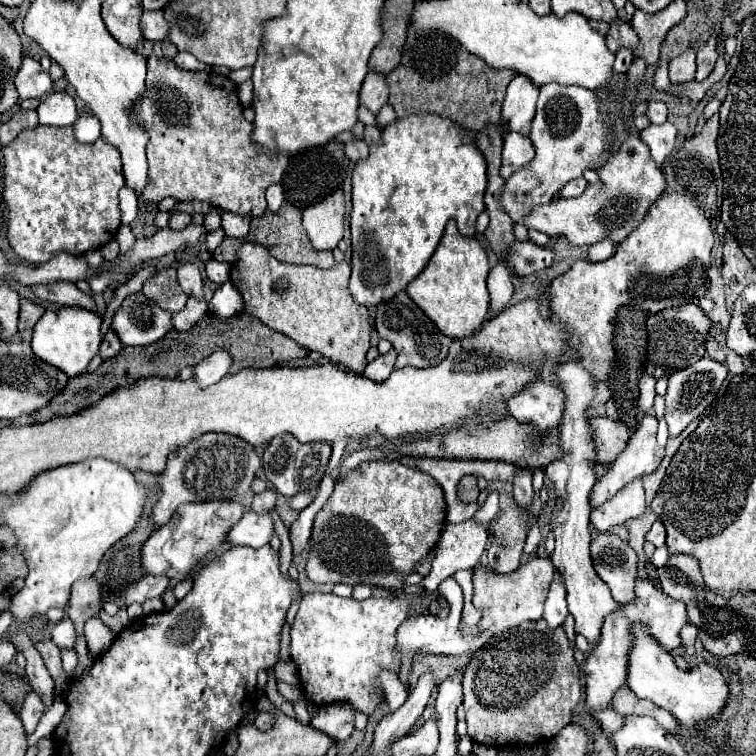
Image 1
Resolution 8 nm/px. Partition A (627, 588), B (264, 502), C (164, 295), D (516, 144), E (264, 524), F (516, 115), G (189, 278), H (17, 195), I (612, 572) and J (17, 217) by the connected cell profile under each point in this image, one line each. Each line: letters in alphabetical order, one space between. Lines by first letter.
A I
B
C
D
E
F
G
H J

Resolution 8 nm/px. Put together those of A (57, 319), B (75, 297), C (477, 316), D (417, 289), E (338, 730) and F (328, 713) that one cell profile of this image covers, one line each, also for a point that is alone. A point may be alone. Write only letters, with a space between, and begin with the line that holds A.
A
B
C D
E F

